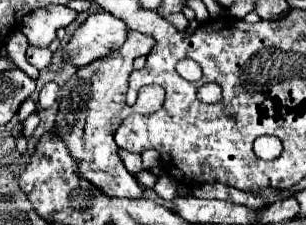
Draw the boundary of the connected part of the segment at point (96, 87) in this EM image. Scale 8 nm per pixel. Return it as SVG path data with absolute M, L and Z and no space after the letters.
M129 31L127 41L117 51L105 55L103 59L95 59L95 63L89 63L83 69L77 69L77 73L65 83L65 87L59 93L61 103L53 131L65 143L69 155L75 159L79 177L95 185L107 197L111 195L127 199L143 197L141 185L123 165L113 135L119 129L121 121L129 115L125 93L129 87L127 79L133 71L133 59L139 55L147 55L151 47L153 47L151 37L137 31Z

